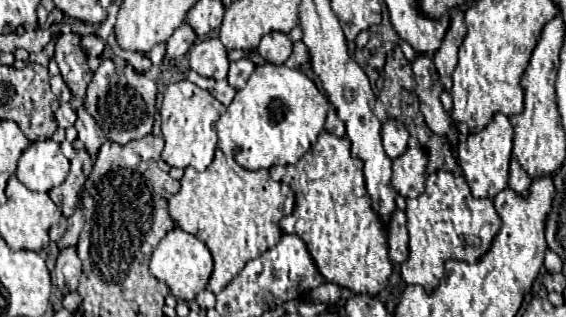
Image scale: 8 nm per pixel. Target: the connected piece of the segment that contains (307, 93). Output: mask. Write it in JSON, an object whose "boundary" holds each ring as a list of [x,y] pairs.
{"boundary":[[[276,64],[256,66],[254,74],[248,78],[248,84],[236,92],[232,104],[228,106],[228,112],[222,114],[220,120],[216,122],[218,146],[224,150],[226,136],[228,136],[232,140],[234,160],[246,170],[296,164],[308,152],[308,148],[316,142],[318,134],[322,132],[328,110],[330,110],[330,104],[324,98],[324,94],[320,94],[316,84],[308,76],[304,76],[300,70],[290,70],[284,64],[282,66],[276,66]]]}

